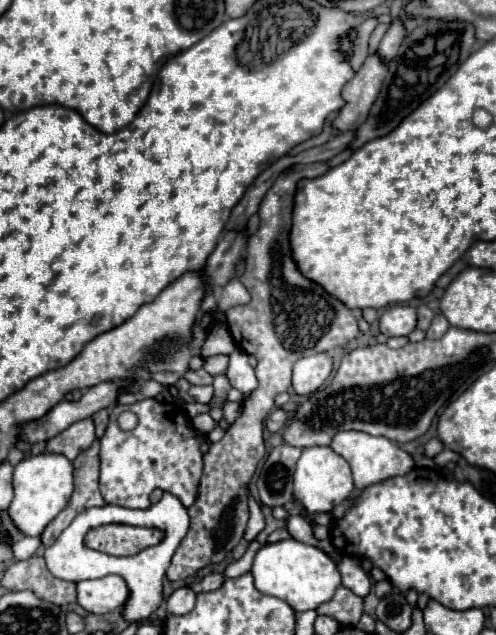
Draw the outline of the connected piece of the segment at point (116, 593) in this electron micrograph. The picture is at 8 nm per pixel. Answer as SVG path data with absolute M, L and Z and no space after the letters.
M103 576L77 582L77 604L91 614L107 614L127 600L127 584L121 576Z

